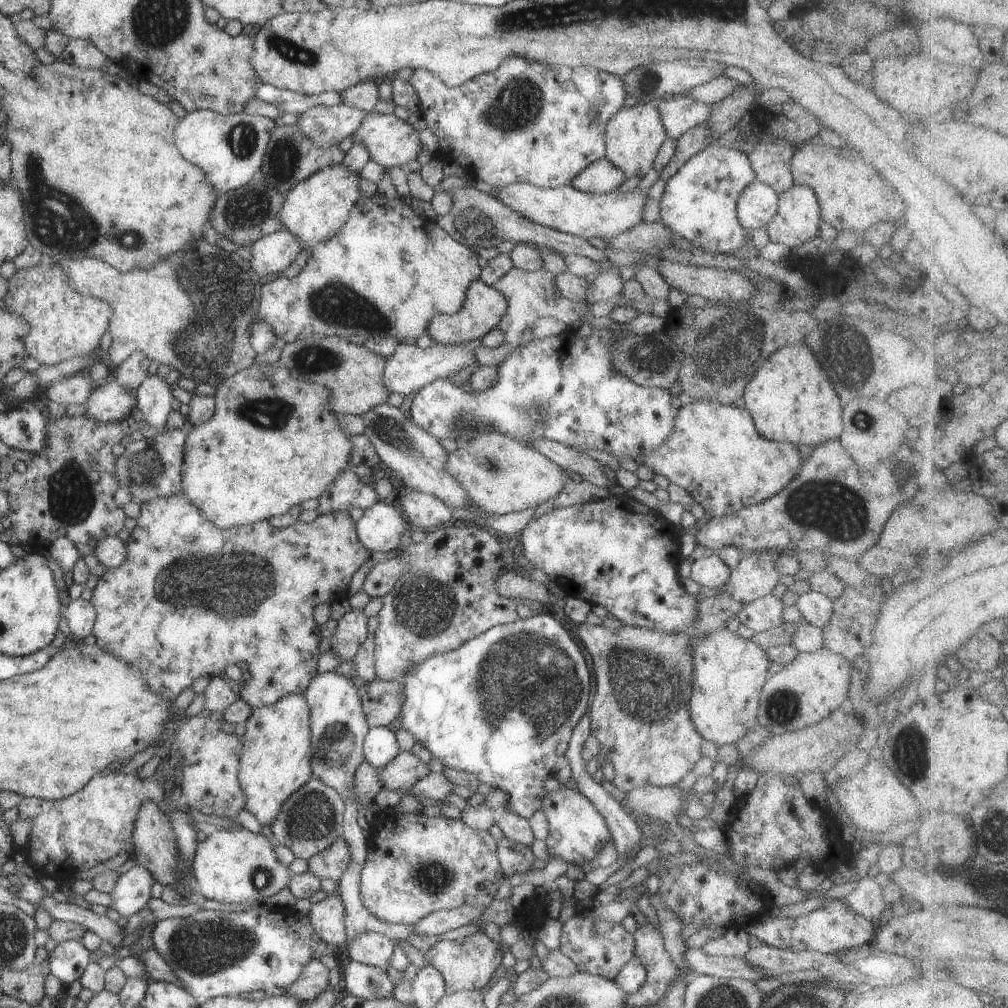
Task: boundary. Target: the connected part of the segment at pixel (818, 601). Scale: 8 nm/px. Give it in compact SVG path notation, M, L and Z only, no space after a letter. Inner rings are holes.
M812 590L798 596L795 606L804 622L821 629L828 624L828 620L832 618L832 612L834 612L833 599Z

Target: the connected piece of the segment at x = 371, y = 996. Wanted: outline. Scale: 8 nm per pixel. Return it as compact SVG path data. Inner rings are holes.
M351 961L339 970L338 976L344 985L344 992L364 1000L380 1000L393 996L395 983L388 972L380 966Z

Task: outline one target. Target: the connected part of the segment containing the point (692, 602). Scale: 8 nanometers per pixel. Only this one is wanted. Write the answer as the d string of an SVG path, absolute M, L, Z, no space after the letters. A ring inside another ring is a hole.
M610 495L608 498L601 500L591 499L590 502L584 502L580 504L574 504L564 508L550 509L546 514L542 516L536 516L531 518L526 524L525 528L520 531L520 540L523 544L524 556L530 564L534 564L534 568L539 568L542 572L545 572L547 576L554 581L558 587L560 587L567 596L574 596L574 598L582 598L591 605L604 606L606 610L614 618L620 620L622 625L638 626L638 628L650 628L650 630L664 630L664 632L692 632L692 626L694 622L698 620L698 602L699 597L691 595L686 592L684 585L680 583L678 575L678 565L683 560L680 554L680 532L676 531L676 524L670 523L660 512L649 508L646 504L638 501L635 498L626 495Z

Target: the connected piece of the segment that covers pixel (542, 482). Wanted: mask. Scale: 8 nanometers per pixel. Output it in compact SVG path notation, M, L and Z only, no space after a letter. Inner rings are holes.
M500 433L481 434L459 444L458 450L448 452L444 468L458 484L462 484L474 508L498 515L538 508L540 504L554 500L570 475L542 452Z

